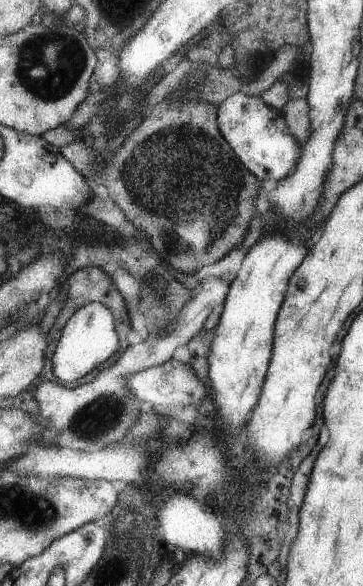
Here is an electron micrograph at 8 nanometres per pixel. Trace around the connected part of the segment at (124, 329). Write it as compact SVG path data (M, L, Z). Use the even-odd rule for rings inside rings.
M88 267L78 270L76 274L72 274L70 276L70 300L66 302L66 306L64 306L64 310L60 312L60 316L56 316L56 320L52 325L51 329L48 333L48 342L47 346L48 350L46 350L46 370L44 370L44 378L46 376L54 375L53 370L53 357L52 354L55 354L58 343L60 342L63 330L65 329L65 324L82 308L87 304L93 303L94 301L98 301L99 303L105 304L106 306L112 309L112 312L115 314L116 319L116 328L120 328L118 330L118 334L120 337L120 348L110 357L110 360L106 360L106 362L102 362L100 366L96 366L90 374L86 374L84 378L80 378L80 380L76 380L76 382L62 382L62 380L58 381L58 384L62 384L62 386L66 386L66 388L75 388L77 386L92 382L98 374L100 374L104 369L110 368L121 356L124 354L124 351L129 347L128 346L128 332L132 330L132 322L130 322L130 316L128 316L128 308L126 308L126 302L124 302L124 298L122 298L122 294L118 292L118 288L114 285L114 280L112 280L112 275L109 275L106 271L104 272L103 268L100 267Z

